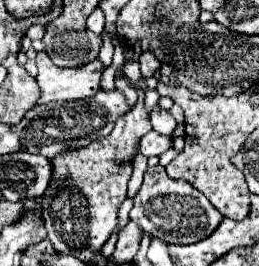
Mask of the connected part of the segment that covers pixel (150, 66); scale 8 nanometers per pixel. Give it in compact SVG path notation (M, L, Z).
M144 52L140 54L140 70L144 78L154 78L154 74L160 70L160 62L154 58L154 54Z

